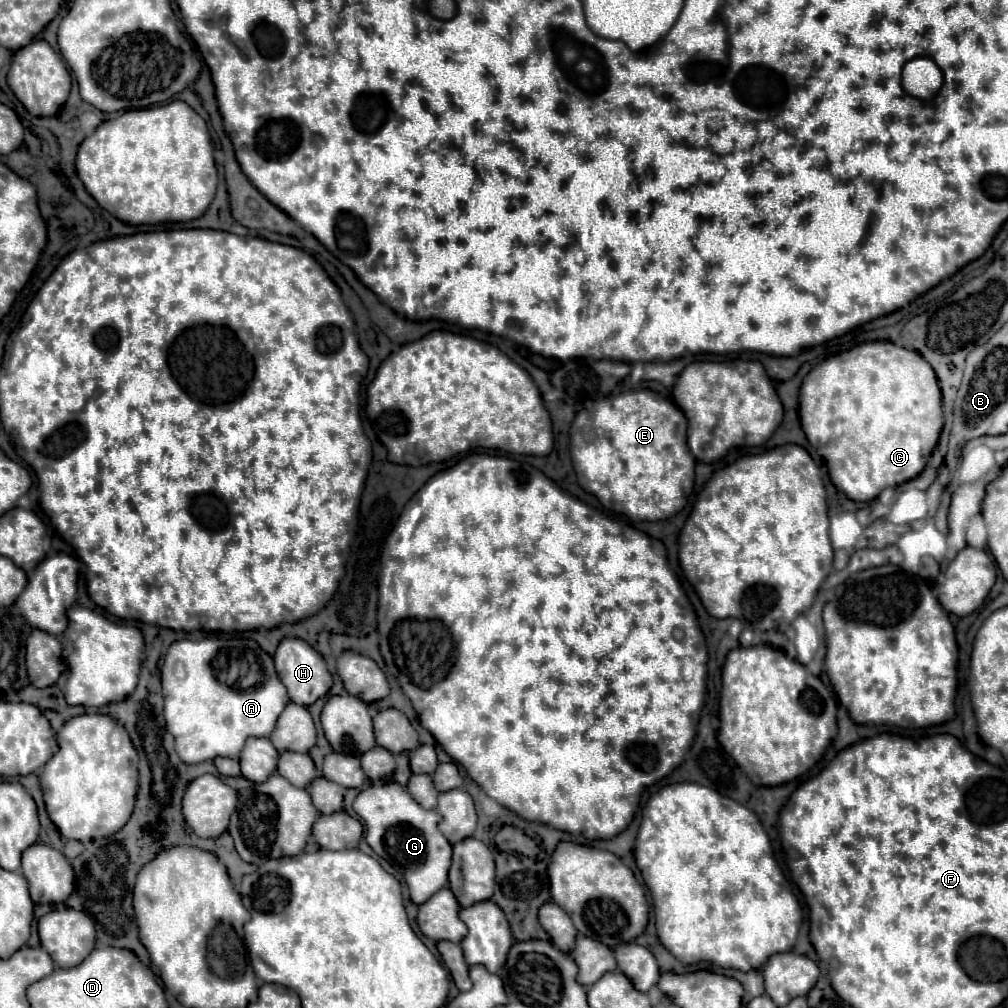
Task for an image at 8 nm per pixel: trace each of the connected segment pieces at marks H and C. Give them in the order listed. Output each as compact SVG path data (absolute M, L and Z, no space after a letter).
M283 639L279 645L277 645L277 651L273 655L273 661L275 661L275 669L277 669L277 675L281 679L281 683L285 685L287 693L289 693L289 699L293 703L299 703L299 705L313 705L317 699L325 697L327 691L331 689L333 685L333 677L331 673L327 671L325 667L325 661L323 657L303 639Z
M891 341L864 342L826 358L807 373L799 391L799 415L807 441L827 461L833 485L853 501L871 501L885 487L917 477L937 447L943 427L941 391L935 371L917 353Z

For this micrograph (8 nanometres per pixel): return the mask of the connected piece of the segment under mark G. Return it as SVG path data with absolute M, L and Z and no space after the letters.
M395 781L363 789L357 795L353 809L365 825L365 841L369 843L369 847L403 873L413 903L425 903L431 895L435 895L435 891L447 885L447 873L451 867L451 845L437 829L437 811L419 807L419 803L411 799L407 789Z

